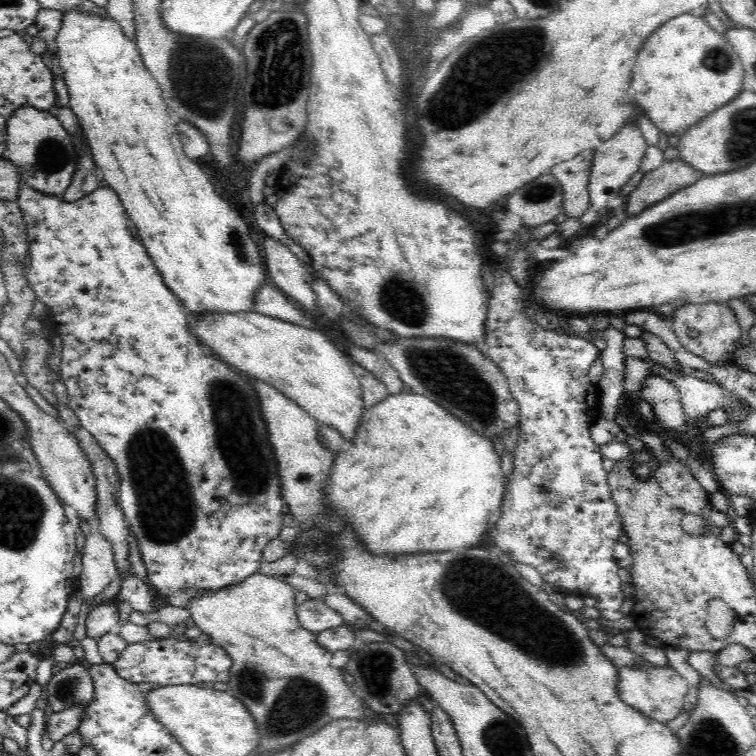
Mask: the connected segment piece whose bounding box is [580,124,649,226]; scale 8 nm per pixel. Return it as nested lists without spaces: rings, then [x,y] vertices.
[[[630,124],[630,126],[620,128],[620,132],[616,136],[610,138],[608,142],[604,142],[594,152],[589,178],[590,208],[580,218],[584,226],[592,226],[593,219],[600,216],[598,211],[605,208],[606,202],[610,198],[620,195],[622,188],[632,178],[632,175],[640,171],[640,164],[642,164],[642,158],[644,158],[648,146],[640,128]]]

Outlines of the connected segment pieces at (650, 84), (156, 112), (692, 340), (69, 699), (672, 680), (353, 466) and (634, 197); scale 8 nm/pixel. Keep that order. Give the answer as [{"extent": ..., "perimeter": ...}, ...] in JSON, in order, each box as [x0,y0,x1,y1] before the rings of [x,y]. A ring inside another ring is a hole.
[{"extent":[630,13,744,137],"perimeter":[[[686,13],[667,20],[648,36],[632,68],[630,90],[634,90],[634,100],[640,104],[640,108],[648,114],[648,118],[660,132],[681,137],[692,126],[692,122],[698,122],[742,91],[744,74],[738,53],[722,33],[712,29],[704,17]]]},{"extent":[53,10,270,315],"perimeter":[[[66,10],[63,11],[62,26],[56,34],[53,50],[56,50],[56,60],[63,74],[63,79],[69,92],[69,107],[78,117],[86,142],[90,146],[92,156],[96,166],[100,168],[100,172],[104,174],[106,186],[114,188],[116,194],[120,197],[121,203],[129,216],[129,220],[134,222],[138,228],[140,240],[144,243],[148,255],[152,258],[154,265],[158,268],[164,283],[168,285],[168,289],[176,294],[176,297],[183,303],[184,310],[187,313],[197,315],[208,312],[226,312],[226,313],[250,313],[256,312],[254,296],[256,292],[262,288],[264,284],[270,284],[266,271],[265,259],[260,257],[260,250],[256,242],[250,236],[248,224],[244,222],[244,218],[232,208],[230,202],[226,202],[218,192],[216,186],[208,180],[208,174],[200,168],[196,161],[184,156],[185,152],[180,140],[180,134],[176,132],[176,122],[172,122],[172,126],[168,124],[170,118],[174,118],[174,114],[168,114],[170,109],[164,102],[162,89],[154,76],[146,69],[143,58],[139,53],[137,44],[128,38],[122,31],[120,24],[110,17],[110,15],[96,15],[96,13],[86,13],[86,11]]]},{"extent":[669,303,742,365],"perimeter":[[[727,303],[688,304],[678,307],[669,319],[677,338],[686,350],[692,351],[710,363],[721,365],[722,363],[734,362],[737,345],[742,330],[734,310]]]},{"extent":[44,661,94,712],"perimeter":[[[75,661],[52,675],[44,688],[44,695],[53,712],[76,703],[80,703],[85,709],[92,702],[94,685],[87,666],[87,663]]]},{"extent":[618,663,688,724],"perimeter":[[[651,663],[642,666],[624,666],[618,668],[618,695],[624,702],[640,711],[644,716],[668,724],[676,716],[680,716],[688,710],[684,696],[688,692],[688,683],[672,667],[654,666]]]},{"extent":[324,394,506,558],"perimeter":[[[390,394],[377,406],[365,409],[352,444],[354,452],[336,456],[324,498],[332,514],[344,516],[342,520],[352,526],[364,548],[374,556],[396,558],[476,546],[488,530],[490,516],[500,513],[506,480],[492,441],[422,394]]]},{"extent":[626,157,702,215],"perimeter":[[[682,157],[665,160],[660,168],[644,173],[644,178],[628,195],[626,215],[638,214],[673,192],[691,185],[698,178],[702,178],[700,170],[688,165]]]}]

